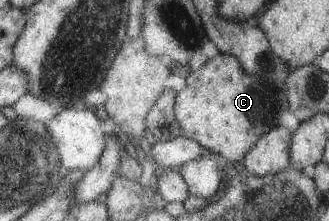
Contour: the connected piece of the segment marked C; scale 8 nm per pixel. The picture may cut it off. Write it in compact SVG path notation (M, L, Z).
M220 52L198 71L192 71L180 92L165 90L147 114L145 127L156 141L171 141L179 137L183 129L186 137L204 150L236 165L242 162L260 135L278 126L276 113L283 104L288 104L284 91L275 90L260 79L256 81L252 75L244 73L236 57Z

